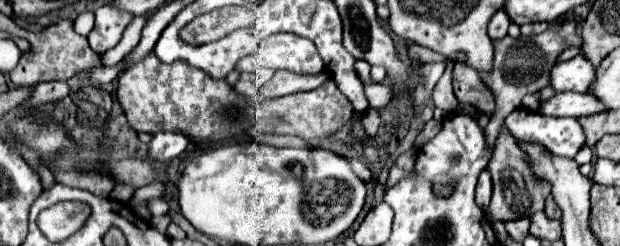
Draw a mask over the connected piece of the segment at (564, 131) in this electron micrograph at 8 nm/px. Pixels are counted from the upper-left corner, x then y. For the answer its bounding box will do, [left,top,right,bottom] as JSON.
[504,108,584,158]

